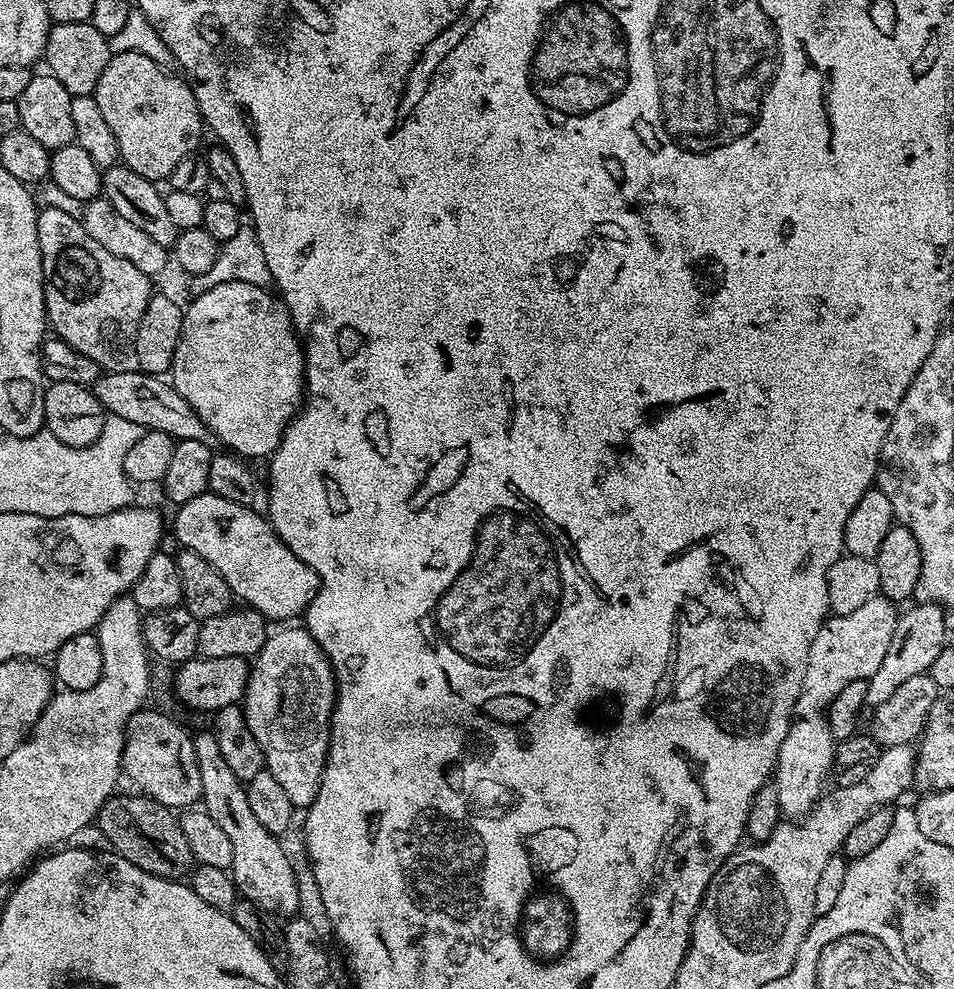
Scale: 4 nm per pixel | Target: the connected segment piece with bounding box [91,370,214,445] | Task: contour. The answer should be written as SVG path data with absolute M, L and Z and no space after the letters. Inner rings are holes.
M104 372L91 385L93 394L108 416L126 418L126 422L138 422L142 430L170 434L172 439L193 440L206 445L213 443L212 431L198 418L194 406L174 390L174 386L164 376L152 376L148 372Z

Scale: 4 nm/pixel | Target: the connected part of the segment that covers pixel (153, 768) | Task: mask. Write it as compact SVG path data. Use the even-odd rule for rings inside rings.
M143 708L131 716L125 735L122 768L139 791L173 810L191 809L195 805L192 803L201 799L202 774L198 774L192 736L172 717L158 710Z

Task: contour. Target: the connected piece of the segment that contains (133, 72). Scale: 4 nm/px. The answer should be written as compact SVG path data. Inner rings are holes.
M118 52L102 70L94 93L102 118L117 139L123 167L153 182L167 181L174 166L199 149L200 135L206 132L191 84L172 75L176 74L159 68L146 54Z

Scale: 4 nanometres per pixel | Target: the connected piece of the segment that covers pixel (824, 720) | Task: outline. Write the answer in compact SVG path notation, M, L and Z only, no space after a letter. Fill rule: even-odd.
M879 595L870 598L870 602L865 602L859 610L854 610L851 614L829 615L818 630L818 634L814 634L814 642L810 642L810 654L806 662L806 674L802 678L802 688L792 711L792 721L786 730L786 738L782 738L782 746L776 755L774 783L778 790L780 811L785 817L803 818L807 816L816 807L820 797L824 795L826 791L824 783L830 780L834 772L838 743L832 737L828 721L830 702L834 702L834 698L838 698L838 694L845 686L850 686L850 682L871 680L874 670L878 670L882 657L890 647L890 638L894 635L897 615L897 605L885 596Z

